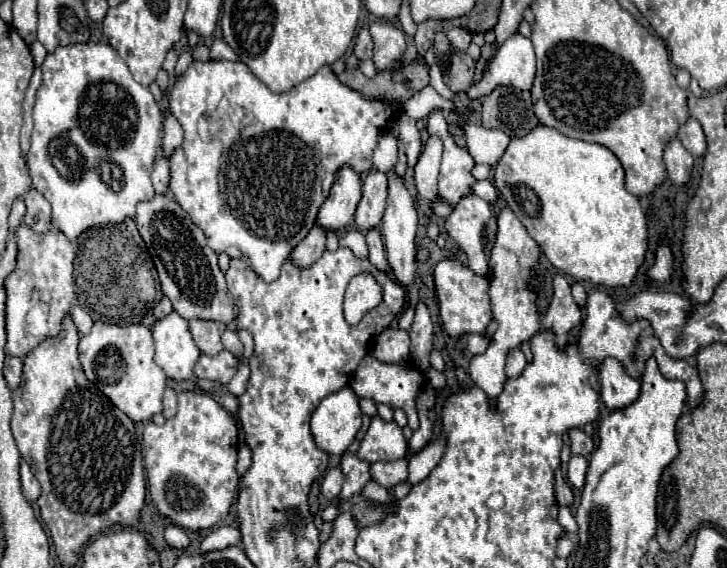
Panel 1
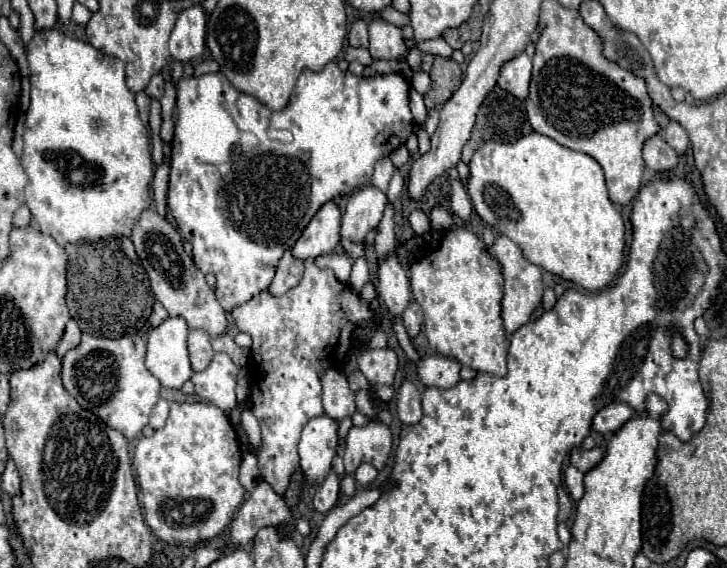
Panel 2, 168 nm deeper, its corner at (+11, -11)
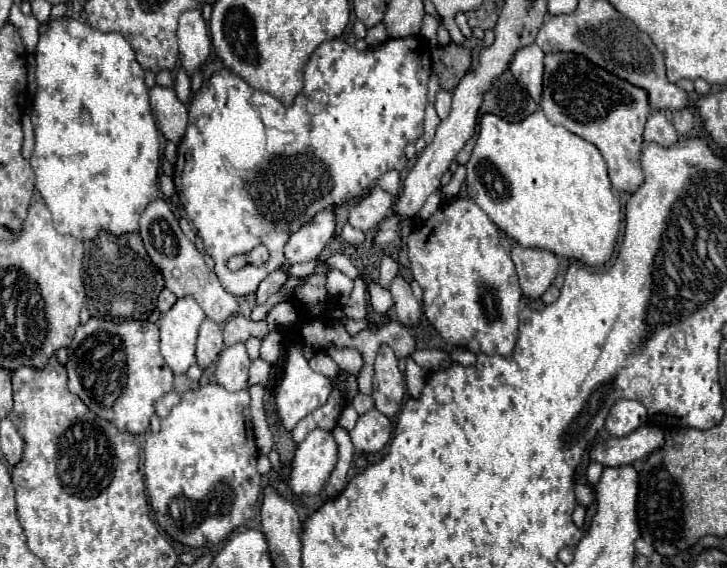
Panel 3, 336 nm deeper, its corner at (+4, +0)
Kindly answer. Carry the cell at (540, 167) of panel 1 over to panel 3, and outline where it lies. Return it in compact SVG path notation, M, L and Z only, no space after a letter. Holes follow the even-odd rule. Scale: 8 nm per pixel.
M541 110L521 122L507 122L495 114L483 114L479 136L465 168L469 198L517 244L545 248L589 266L601 266L611 258L621 226L621 204L613 194L605 160L591 142L563 126L551 124Z

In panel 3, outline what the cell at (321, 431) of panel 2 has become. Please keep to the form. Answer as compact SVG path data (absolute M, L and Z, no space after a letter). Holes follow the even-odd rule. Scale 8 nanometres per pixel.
M315 428L295 450L289 474L291 490L295 494L315 496L325 486L335 464L337 444L333 434Z

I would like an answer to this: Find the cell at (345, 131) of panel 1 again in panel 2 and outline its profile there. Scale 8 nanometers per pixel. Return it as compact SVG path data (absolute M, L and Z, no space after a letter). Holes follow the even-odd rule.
M328 63L322 71L314 73L314 71L302 71L300 77L298 77L298 83L292 91L292 97L290 97L290 103L274 113L270 111L268 107L264 107L260 101L256 101L254 97L250 95L244 95L240 91L236 91L228 79L218 71L218 73L208 73L208 75L200 75L200 77L182 77L178 81L178 99L176 99L176 111L178 111L178 119L174 123L174 139L172 139L172 161L170 161L170 189L168 189L168 209L172 213L172 217L176 219L178 223L178 229L180 229L180 235L184 241L188 241L192 245L192 255L194 255L194 263L198 265L200 271L204 273L214 273L216 275L216 299L220 301L220 305L228 311L236 305L242 305L246 303L248 299L252 299L254 295L258 295L260 291L268 289L268 285L272 283L274 279L274 273L276 273L276 265L278 261L282 259L284 251L292 249L294 243L298 241L298 237L302 235L304 227L308 225L308 221L314 217L314 213L326 203L326 201L332 201L334 197L338 195L348 195L350 191L358 189L358 187L366 187L372 179L372 169L374 169L374 163L378 159L382 159L384 155L388 155L394 145L400 147L408 135L412 133L412 113L410 113L410 107L408 107L408 83L402 75L376 75L372 79L358 79L354 77L352 73L342 73L338 69L336 63ZM238 129L240 131L252 131L256 137L258 137L258 145L252 147L252 149L246 149L246 151L238 151L238 155L232 155L230 159L230 147L234 143L240 141L240 135L238 135ZM270 131L290 131L292 133L292 141L290 143L280 143L276 137L270 137Z

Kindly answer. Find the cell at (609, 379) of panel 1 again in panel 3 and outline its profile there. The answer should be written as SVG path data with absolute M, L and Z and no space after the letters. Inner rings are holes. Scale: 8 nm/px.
M619 400L607 416L605 428L611 436L623 438L647 422L647 410L637 400Z

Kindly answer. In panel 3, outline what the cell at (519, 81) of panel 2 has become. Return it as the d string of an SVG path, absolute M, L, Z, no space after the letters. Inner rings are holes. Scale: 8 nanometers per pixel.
M537 44L521 48L511 60L511 74L519 80L529 96L539 104L543 94L543 52Z

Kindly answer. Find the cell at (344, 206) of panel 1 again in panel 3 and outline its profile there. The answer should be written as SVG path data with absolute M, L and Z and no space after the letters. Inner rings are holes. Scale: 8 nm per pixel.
M323 210L309 224L299 228L299 232L289 236L289 240L285 242L285 258L291 264L315 260L325 248L325 244L333 238L333 234L335 234L333 210Z

